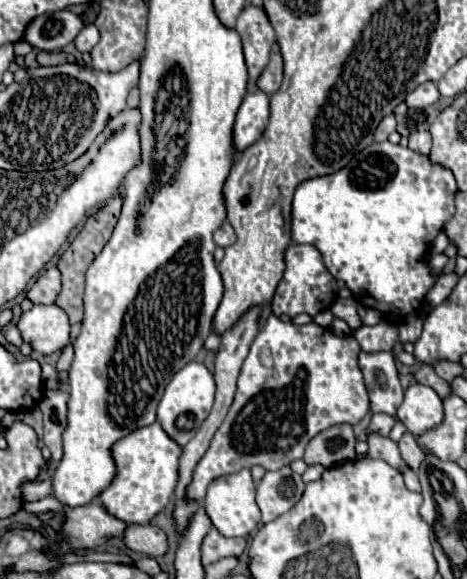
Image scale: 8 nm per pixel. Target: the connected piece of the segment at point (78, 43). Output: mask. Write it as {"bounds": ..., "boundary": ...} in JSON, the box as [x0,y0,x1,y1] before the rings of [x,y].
{"bounds":[75,25,99,53],"boundary":[[[87,25],[75,39],[75,47],[85,53],[85,51],[91,51],[93,45],[99,41],[99,29],[95,25]]]}

